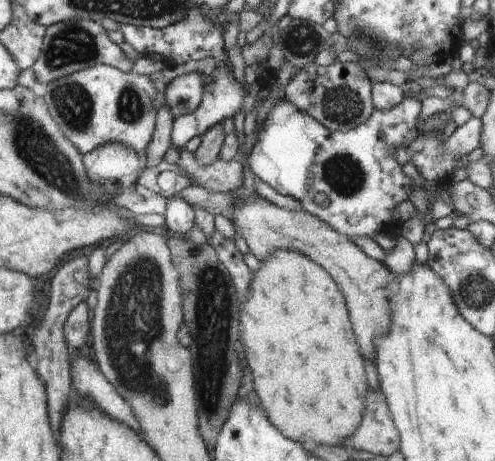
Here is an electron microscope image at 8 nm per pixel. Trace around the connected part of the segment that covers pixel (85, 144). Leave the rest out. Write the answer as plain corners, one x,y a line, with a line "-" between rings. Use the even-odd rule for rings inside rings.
99,64
49,82
46,90
44,100
53,121
81,155
111,142
123,144
137,153
143,153
150,146
158,114
153,102
158,92
149,76
123,73
117,68

